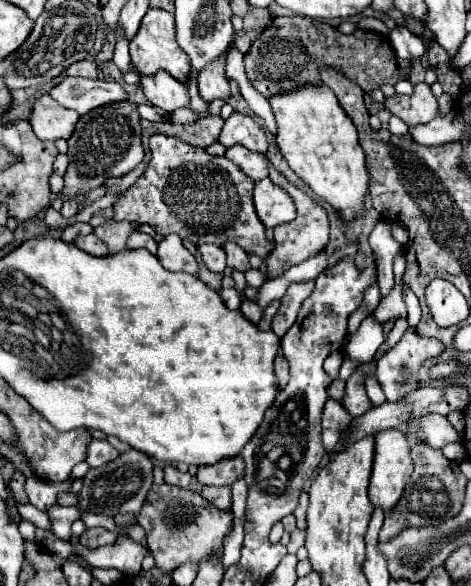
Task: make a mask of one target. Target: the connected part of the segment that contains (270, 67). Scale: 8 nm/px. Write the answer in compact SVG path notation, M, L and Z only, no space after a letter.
M290 16L290 22L284 26L266 28L244 56L248 80L266 98L278 92L294 90L302 84L318 84L318 70L324 64L338 66L350 80L358 82L364 92L370 92L384 82L396 84L396 80L402 80L396 54L386 36L364 30L356 30L354 34L346 36L326 22L302 16Z

